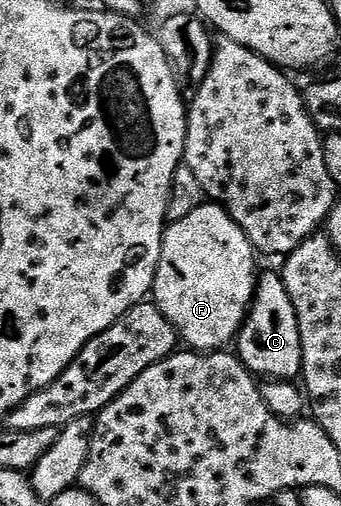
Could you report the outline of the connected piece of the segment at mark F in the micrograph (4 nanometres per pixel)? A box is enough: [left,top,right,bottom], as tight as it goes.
[151,202,259,352]

